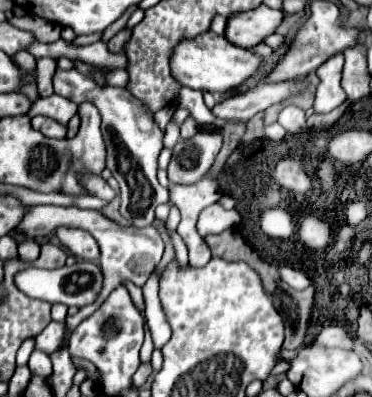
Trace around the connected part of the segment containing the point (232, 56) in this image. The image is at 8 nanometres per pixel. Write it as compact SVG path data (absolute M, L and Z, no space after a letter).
M211 29L201 33L199 37L181 39L173 47L173 53L169 57L171 75L177 83L191 89L199 89L199 91L211 91L211 93L229 91L231 87L241 85L243 81L247 81L247 77L251 77L259 69L259 63L261 59L255 53L251 53L249 49L231 45L225 37L213 33Z

